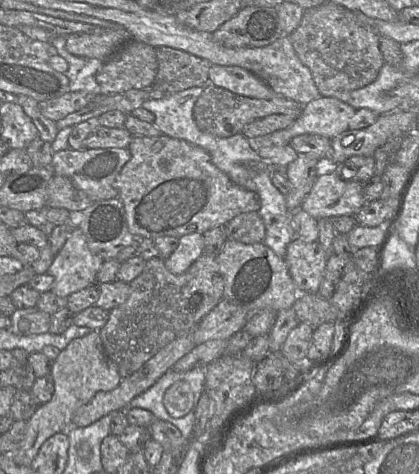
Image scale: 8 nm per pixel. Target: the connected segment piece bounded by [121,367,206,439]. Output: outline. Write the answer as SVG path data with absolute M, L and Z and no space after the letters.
M196 367L184 372L170 369L151 387L132 399L127 407L121 411L126 411L135 407L148 410L156 419L173 424L184 438L191 439L195 409L204 391L205 379L206 371L203 367Z

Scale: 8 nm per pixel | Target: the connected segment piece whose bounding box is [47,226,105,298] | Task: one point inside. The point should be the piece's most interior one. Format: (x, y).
(75, 266)

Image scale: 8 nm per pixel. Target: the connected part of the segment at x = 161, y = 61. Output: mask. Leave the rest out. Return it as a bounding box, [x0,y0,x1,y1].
[154,47,211,93]

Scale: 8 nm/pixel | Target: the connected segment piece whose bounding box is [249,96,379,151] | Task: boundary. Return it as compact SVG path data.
M320 96L307 105L302 106L299 116L290 127L249 139L249 141L253 149L258 151L261 147L290 144L294 137L302 134L317 134L331 140L348 129L360 130L367 128L375 123L378 117L379 115L370 109L362 108L356 111L355 108L335 97Z

